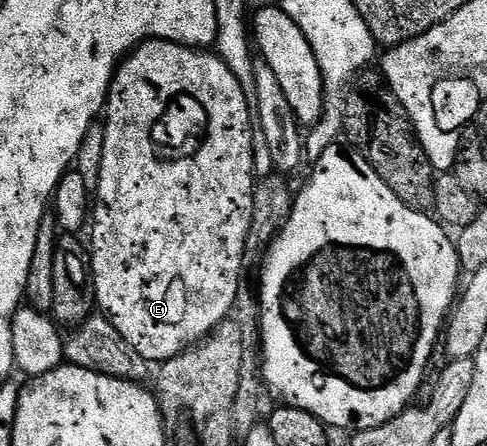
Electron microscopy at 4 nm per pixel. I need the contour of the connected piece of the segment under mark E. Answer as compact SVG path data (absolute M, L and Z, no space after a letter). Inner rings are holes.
M152 38L149 42L140 43L137 50L128 54L119 65L111 83L110 97L104 111L106 139L102 149L102 171L96 183L98 189L96 198L97 201L98 198L102 201L102 206L95 205L92 210L94 242L92 241L90 269L94 275L97 305L107 310L103 311L113 320L117 329L151 364L167 362L169 358L180 356L191 346L206 339L231 317L230 309L238 302L238 289L242 286L242 265L246 262L246 241L249 240L250 234L252 238L256 207L256 178L254 182L256 114L252 109L251 95L249 98L246 90L244 83L233 74L232 68L217 53L206 48L181 46L178 42L169 42L163 38ZM201 110L206 115L197 118L194 114L200 113Z

